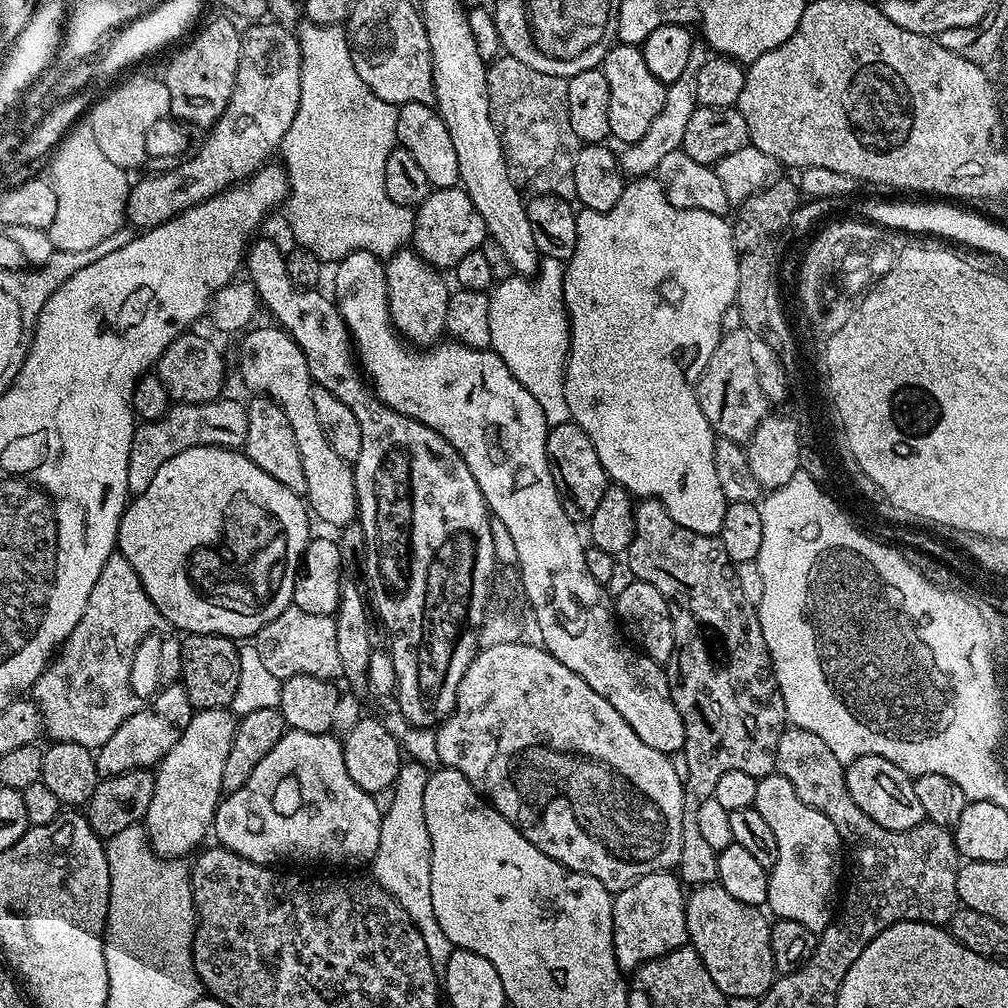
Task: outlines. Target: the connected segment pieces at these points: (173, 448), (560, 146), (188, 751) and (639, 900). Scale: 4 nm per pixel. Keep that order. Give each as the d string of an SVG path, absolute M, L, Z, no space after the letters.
M224 398L211 403L173 403L159 420L141 423L133 431L126 474L128 491L132 494L144 492L154 479L154 474L158 474L162 462L170 462L170 458L174 458L174 454L182 454L182 450L190 450L203 444L240 450L245 447L247 433L248 410L236 400Z
M500 56L488 64L488 101L492 121L500 132L500 144L504 148L508 173L514 186L528 194L561 196L563 200L575 201L574 158L578 158L582 142L578 134L574 134L574 126L570 126L567 79L543 73L539 66L531 68L516 56Z
M206 708L197 711L186 726L182 738L178 738L176 745L167 752L155 769L156 789L146 817L146 835L157 857L182 858L207 832L209 835L214 824L216 806L222 799L222 774L228 761L230 746L236 739L238 720L230 713L228 708Z
M672 870L646 874L635 884L615 893L612 902L612 945L616 965L621 970L639 969L649 960L657 960L681 947L688 940L685 903L686 892L682 881Z

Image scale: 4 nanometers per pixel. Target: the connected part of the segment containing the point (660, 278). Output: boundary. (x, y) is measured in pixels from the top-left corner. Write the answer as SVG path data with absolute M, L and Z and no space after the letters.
M636 178L625 187L622 198L610 211L581 211L576 217L576 225L578 226L576 249L571 260L567 261L564 285L564 302L571 323L571 345L564 373L564 393L572 411L572 420L578 426L582 426L586 434L590 434L590 442L594 442L594 450L598 450L598 458L602 458L602 466L608 472L609 481L615 482L633 497L659 500L679 524L695 532L715 536L722 526L726 501L716 473L714 458L716 436L700 409L700 403L696 398L696 383L720 344L722 314L726 306L736 302L740 256L732 240L732 224L725 217L710 214L706 210L676 208L668 200L668 193L664 191L659 179Z

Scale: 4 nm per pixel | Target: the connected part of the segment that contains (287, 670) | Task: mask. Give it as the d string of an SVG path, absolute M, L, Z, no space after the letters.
M290 606L278 618L262 626L254 637L254 646L266 665L268 676L283 682L295 676L317 676L326 681L341 671L336 637L336 621L328 616L315 616Z

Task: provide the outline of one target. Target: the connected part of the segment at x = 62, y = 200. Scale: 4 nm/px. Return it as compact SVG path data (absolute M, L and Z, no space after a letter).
M77 123L56 144L50 158L50 183L56 195L58 210L54 210L54 222L50 222L46 231L55 251L87 250L125 227L126 201L130 191L129 173L114 166L114 162L102 154L98 142L94 142L91 123Z

